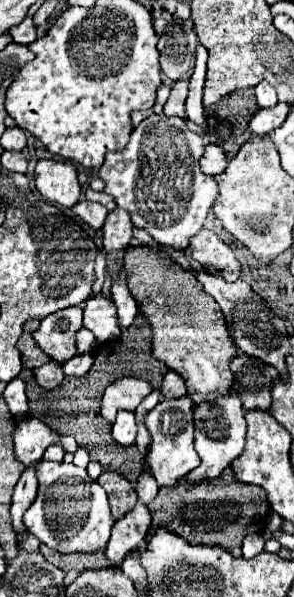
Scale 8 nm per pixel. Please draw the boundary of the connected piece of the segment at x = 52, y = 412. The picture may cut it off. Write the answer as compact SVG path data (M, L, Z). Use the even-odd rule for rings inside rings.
M137 314L131 328L125 328L115 342L105 342L93 350L93 366L85 376L81 376L81 378L65 376L63 384L59 384L53 390L39 388L35 384L33 372L29 368L23 368L19 378L27 384L27 398L29 398L29 406L31 406L31 416L43 420L57 434L73 436L77 440L77 444L81 444L89 450L91 460L99 462L103 470L115 470L115 472L123 474L129 482L137 482L137 478L141 474L141 456L135 446L131 446L131 450L129 450L129 448L119 446L111 438L111 424L107 420L103 420L103 416L99 414L101 394L111 382L115 382L117 378L123 378L123 376L143 378L155 390L159 390L165 372L167 372L167 366L163 362L155 360L151 354L149 326L145 324L145 318L141 314Z

